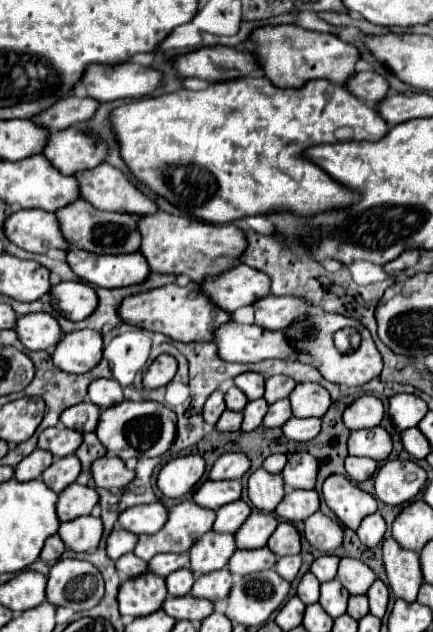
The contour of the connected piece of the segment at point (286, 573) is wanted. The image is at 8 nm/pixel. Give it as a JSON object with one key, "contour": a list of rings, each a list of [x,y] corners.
{"contour":[[[283,556],[277,560],[275,568],[277,568],[277,574],[281,574],[281,578],[291,582],[301,568],[301,558],[299,556]]]}

